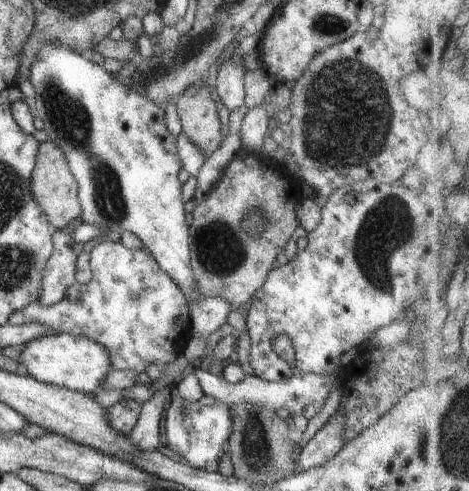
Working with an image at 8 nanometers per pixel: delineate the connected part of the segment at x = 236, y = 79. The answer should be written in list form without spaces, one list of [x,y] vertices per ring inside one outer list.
[[[226,58],[226,62],[222,62],[216,72],[216,95],[228,112],[243,105],[242,76],[245,71],[242,68],[242,63],[241,60],[232,62]]]

